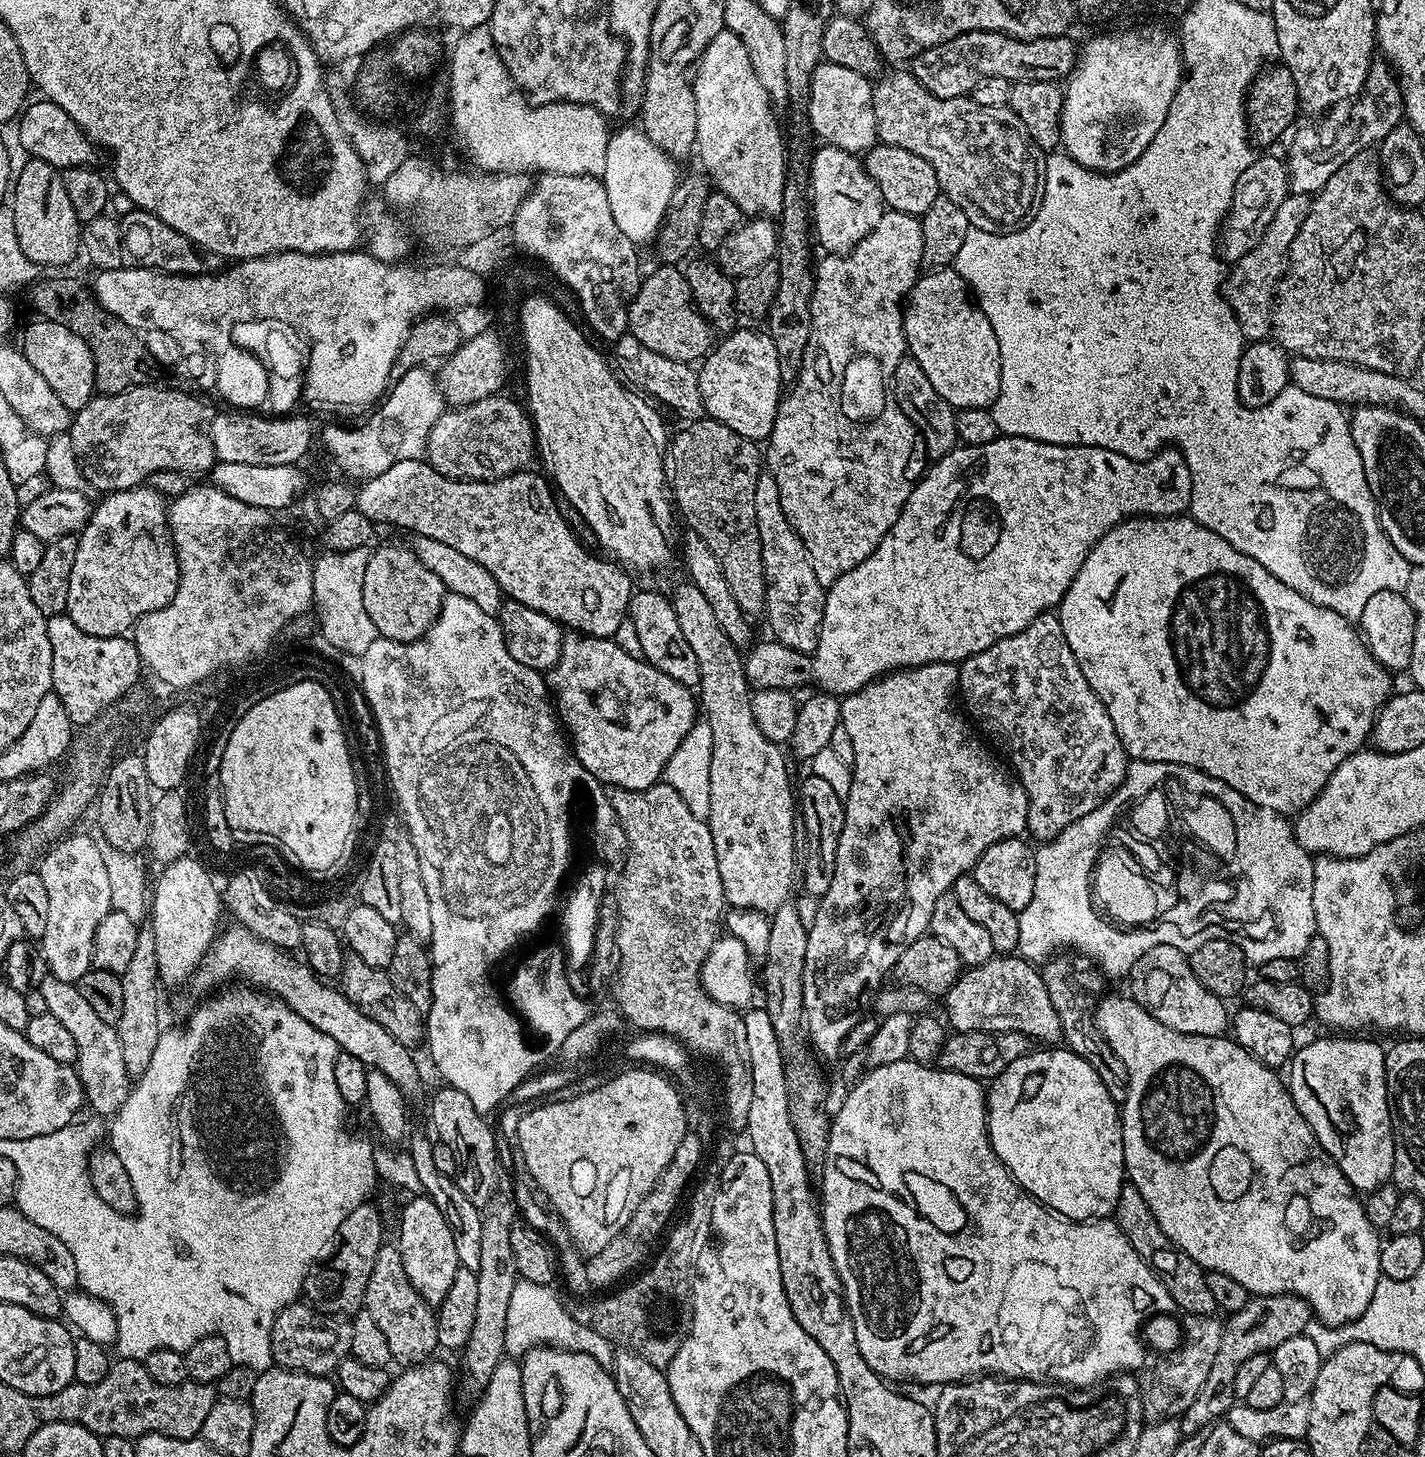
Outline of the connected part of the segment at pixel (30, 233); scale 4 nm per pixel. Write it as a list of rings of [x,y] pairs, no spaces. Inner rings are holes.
[[[28,158],[25,161],[21,168],[19,165],[10,196],[18,243],[30,262],[38,264],[41,269],[60,268],[76,255],[81,255],[82,222],[74,214],[74,206],[70,206],[66,186],[62,186],[61,169],[41,160]]]

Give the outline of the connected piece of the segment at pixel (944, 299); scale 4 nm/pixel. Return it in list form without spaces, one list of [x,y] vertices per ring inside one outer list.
[[[955,267],[928,270],[917,279],[906,297],[904,343],[918,366],[926,370],[930,386],[934,386],[953,409],[991,409],[1000,393],[1002,358],[998,354],[998,338],[994,338],[990,318],[982,314]]]

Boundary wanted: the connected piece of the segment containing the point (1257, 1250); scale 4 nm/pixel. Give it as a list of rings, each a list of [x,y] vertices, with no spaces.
[[[1104,994],[1099,997],[1100,1005],[1096,1008],[1096,1016],[1094,1015],[1094,1023],[1096,1028],[1106,1038],[1106,1042],[1110,1046],[1110,1050],[1114,1054],[1118,1054],[1118,1058],[1126,1066],[1128,1071],[1128,1093],[1122,1101],[1122,1111],[1120,1113],[1120,1125],[1122,1126],[1122,1142],[1124,1143],[1124,1171],[1127,1179],[1138,1190],[1138,1194],[1142,1194],[1145,1199],[1146,1206],[1150,1208],[1153,1215],[1156,1216],[1158,1226],[1166,1238],[1174,1241],[1177,1248],[1183,1250],[1190,1258],[1194,1258],[1194,1262],[1198,1262],[1200,1267],[1210,1272],[1221,1272],[1222,1274],[1230,1274],[1230,1278],[1234,1278],[1238,1282],[1242,1282],[1242,1286],[1246,1286],[1246,1290],[1252,1296],[1273,1296],[1274,1294],[1292,1293],[1293,1296],[1301,1296],[1302,1299],[1308,1301],[1312,1308],[1315,1319],[1320,1320],[1323,1324],[1329,1326],[1334,1324],[1348,1324],[1351,1320],[1356,1320],[1366,1310],[1366,1306],[1370,1306],[1370,1298],[1374,1298],[1374,1290],[1378,1286],[1378,1282],[1382,1278],[1380,1271],[1380,1249],[1382,1247],[1382,1236],[1378,1229],[1370,1222],[1370,1218],[1366,1214],[1361,1197],[1358,1195],[1352,1183],[1345,1178],[1342,1170],[1331,1160],[1326,1153],[1324,1147],[1316,1141],[1314,1130],[1310,1130],[1308,1119],[1297,1110],[1292,1101],[1292,1094],[1288,1091],[1285,1081],[1280,1080],[1273,1069],[1268,1068],[1262,1062],[1255,1060],[1250,1053],[1245,1050],[1241,1044],[1237,1044],[1235,1039],[1223,1036],[1199,1036],[1198,1034],[1182,1034],[1178,1030],[1170,1030],[1170,1026],[1162,1026],[1162,1022],[1158,1022],[1158,1018],[1151,1016],[1147,1010],[1133,1000],[1131,995],[1124,996],[1108,996]]]

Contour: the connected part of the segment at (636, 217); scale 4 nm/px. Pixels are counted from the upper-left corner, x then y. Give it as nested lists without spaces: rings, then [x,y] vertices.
[[[643,127],[620,128],[611,133],[606,146],[606,170],[603,174],[606,198],[610,202],[610,214],[618,222],[618,230],[626,234],[632,243],[643,246],[647,240],[655,241],[664,223],[672,195],[676,193],[677,161],[662,151],[645,134]]]

